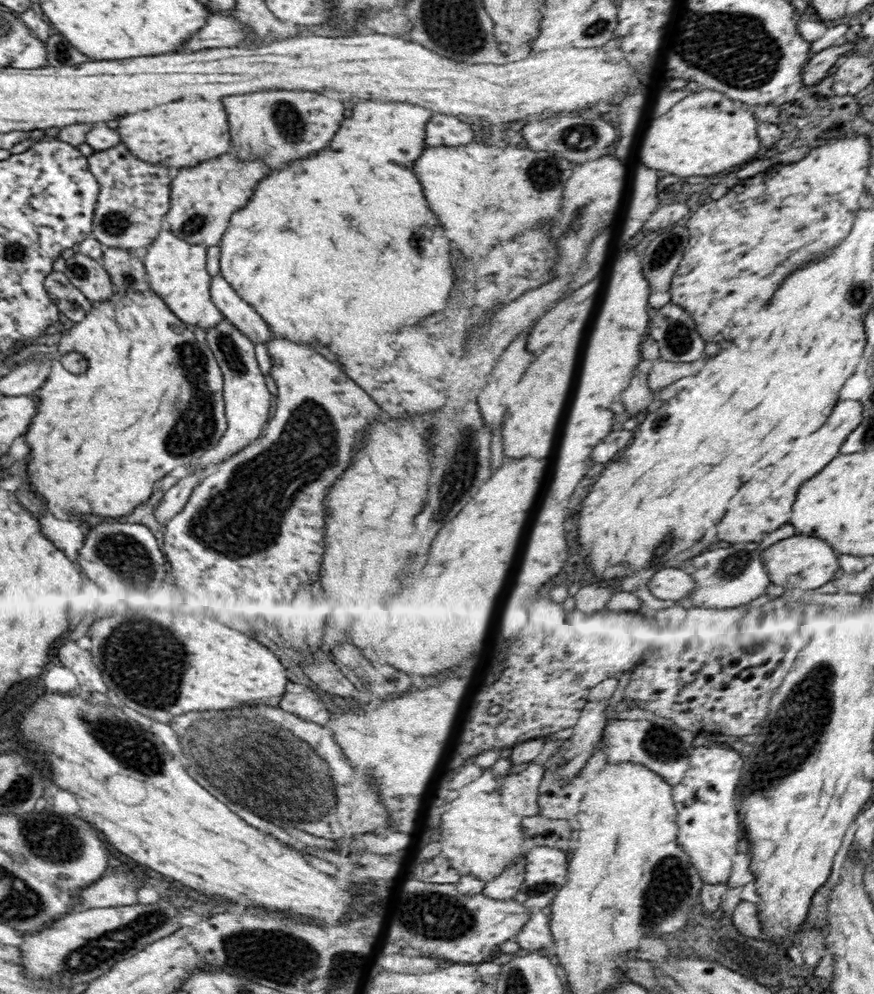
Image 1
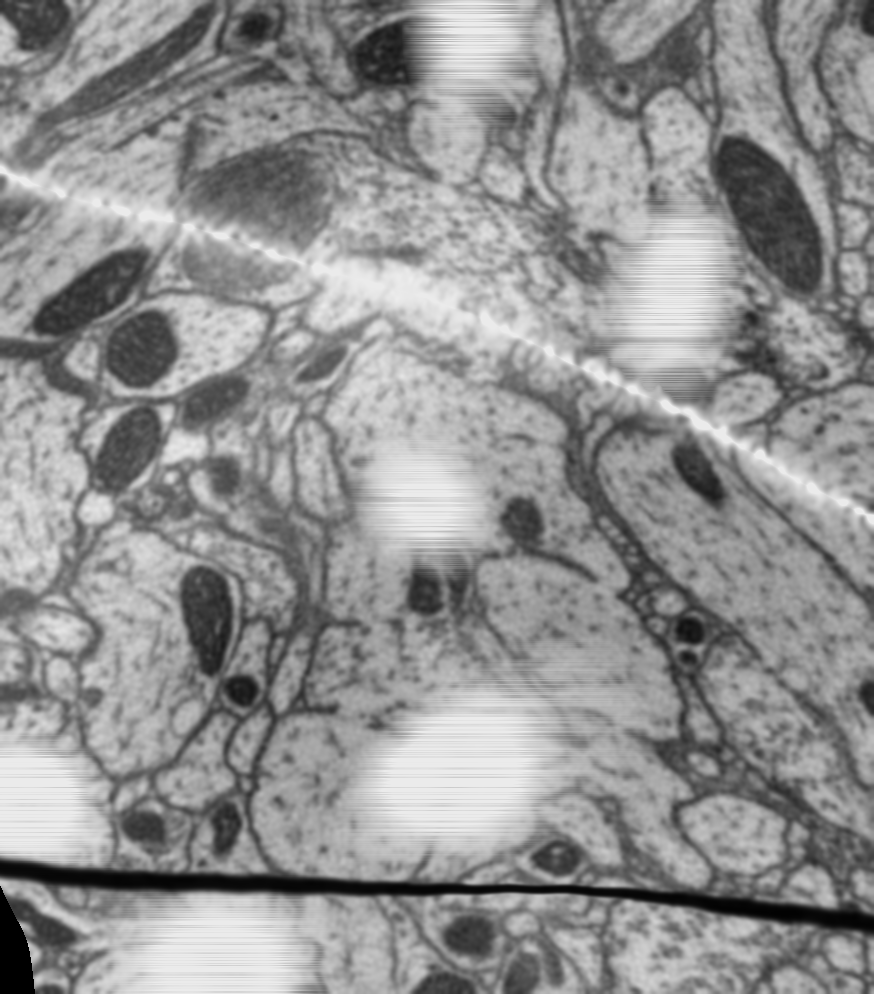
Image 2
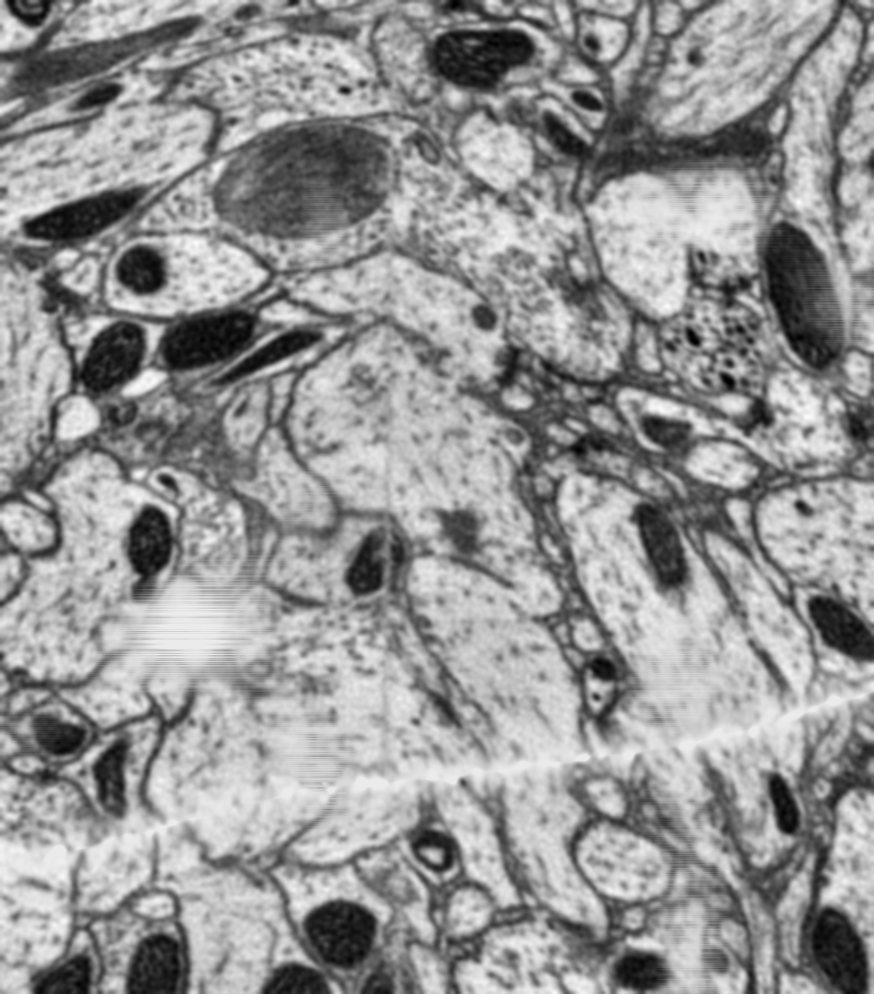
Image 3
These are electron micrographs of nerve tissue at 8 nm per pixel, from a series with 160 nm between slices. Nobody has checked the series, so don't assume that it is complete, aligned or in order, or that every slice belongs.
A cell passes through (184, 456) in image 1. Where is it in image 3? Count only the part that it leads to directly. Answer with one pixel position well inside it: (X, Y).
(118, 541)

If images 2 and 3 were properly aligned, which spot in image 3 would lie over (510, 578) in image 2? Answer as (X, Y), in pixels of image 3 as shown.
(454, 570)

